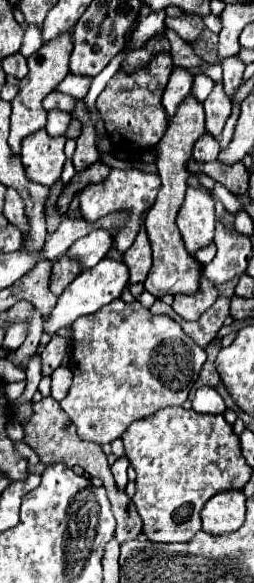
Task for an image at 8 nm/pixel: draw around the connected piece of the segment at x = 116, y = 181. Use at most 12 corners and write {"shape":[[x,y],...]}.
{"shape":[[111,169],[77,193],[85,219],[129,209],[139,221],[161,187],[157,173]]}

